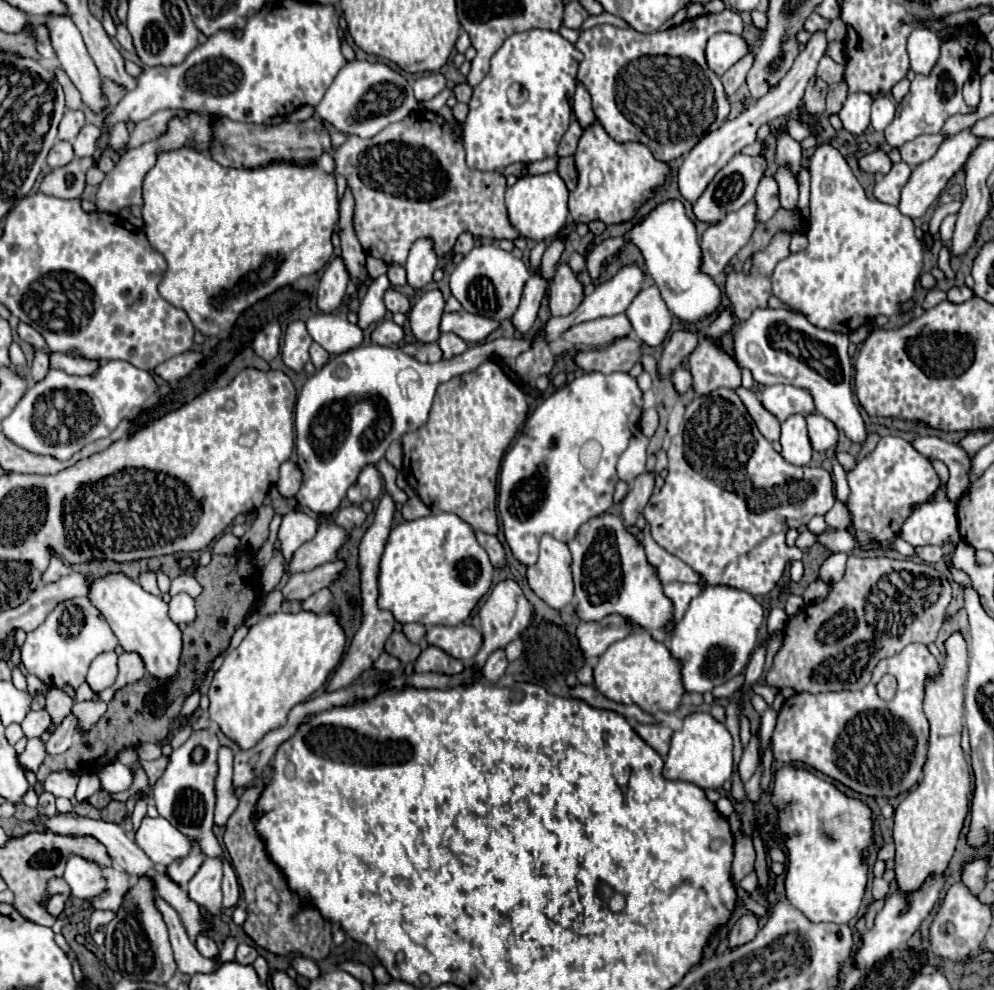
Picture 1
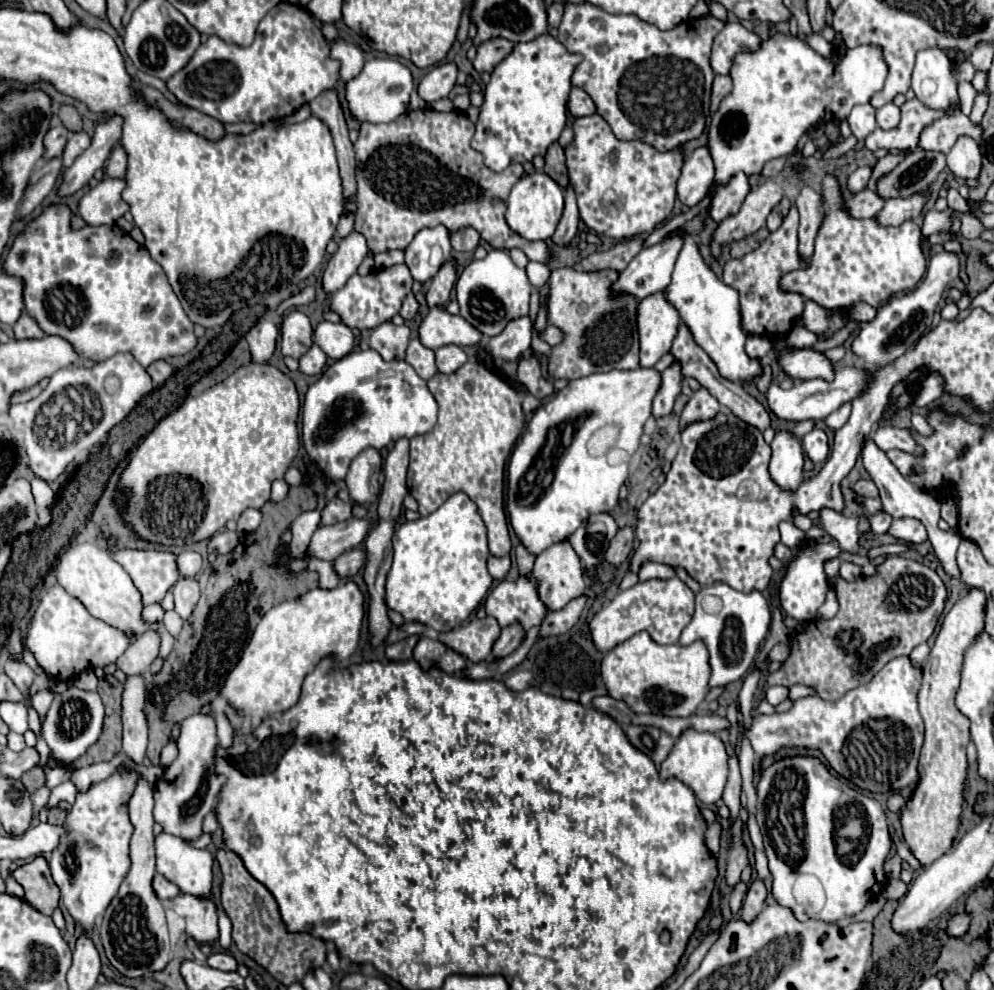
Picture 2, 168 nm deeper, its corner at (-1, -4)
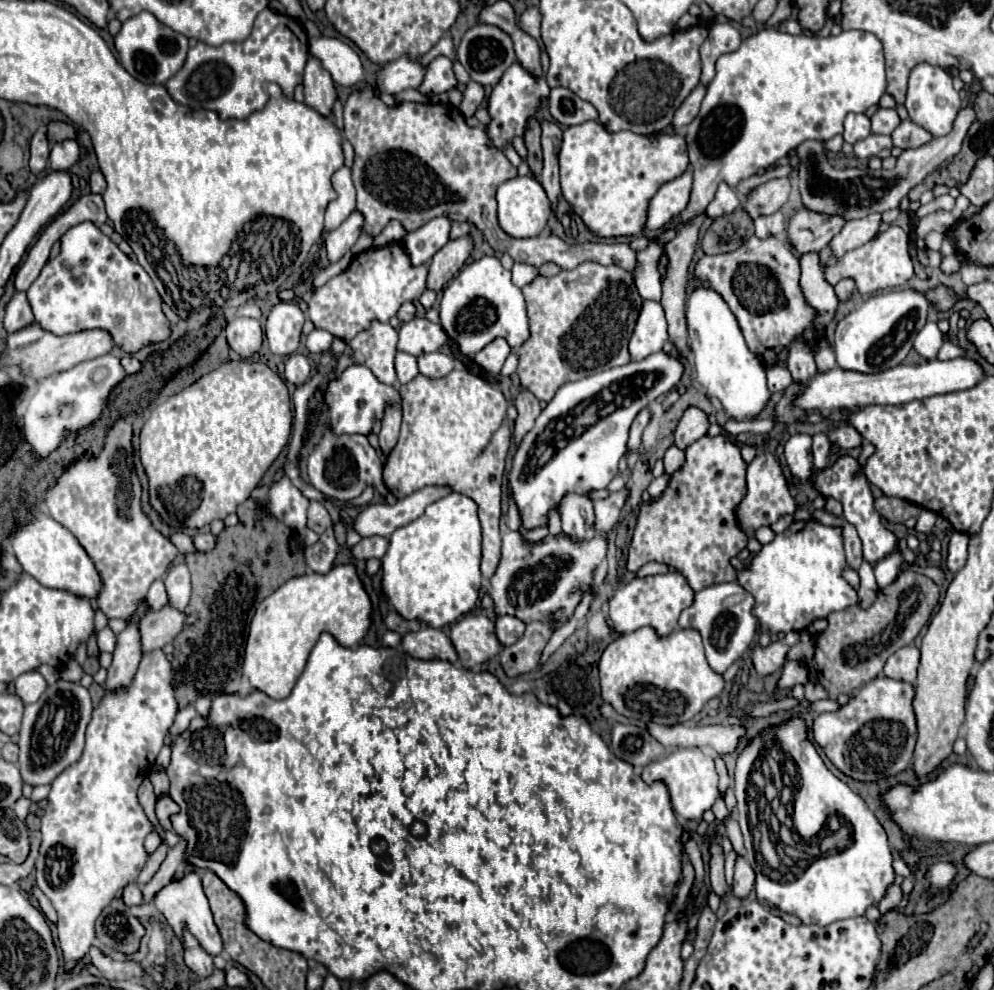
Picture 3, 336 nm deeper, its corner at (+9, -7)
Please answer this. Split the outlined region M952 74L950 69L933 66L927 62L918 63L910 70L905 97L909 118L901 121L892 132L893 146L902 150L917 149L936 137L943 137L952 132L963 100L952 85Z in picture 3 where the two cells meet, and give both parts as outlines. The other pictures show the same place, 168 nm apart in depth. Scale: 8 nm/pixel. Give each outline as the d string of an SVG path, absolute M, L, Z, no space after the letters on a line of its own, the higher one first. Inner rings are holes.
M927 62L916 64L910 70L907 81L907 93L905 97L905 108L908 117L929 131L933 137L943 137L952 132L954 120L962 107L962 100L958 91L952 85L952 71L942 67L930 65Z
M908 118L898 124L898 127L896 127L891 134L891 139L893 146L905 150L922 147L925 143L930 143L935 137L929 134L929 131L924 130L924 127L916 125L916 123L913 123L913 121Z

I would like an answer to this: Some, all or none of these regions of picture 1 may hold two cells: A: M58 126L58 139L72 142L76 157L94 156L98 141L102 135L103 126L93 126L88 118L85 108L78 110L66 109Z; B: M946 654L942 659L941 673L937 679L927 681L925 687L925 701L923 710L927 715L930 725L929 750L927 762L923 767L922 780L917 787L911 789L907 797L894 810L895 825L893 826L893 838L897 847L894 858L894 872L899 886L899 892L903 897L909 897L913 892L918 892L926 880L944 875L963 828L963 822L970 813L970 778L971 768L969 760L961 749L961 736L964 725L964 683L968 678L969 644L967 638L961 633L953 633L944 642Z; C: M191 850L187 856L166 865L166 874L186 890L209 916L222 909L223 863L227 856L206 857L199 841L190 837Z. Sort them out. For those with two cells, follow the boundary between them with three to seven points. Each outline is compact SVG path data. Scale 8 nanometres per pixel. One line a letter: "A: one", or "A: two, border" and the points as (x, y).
A: two, border (88, 121), (76, 134), (72, 143)
B: one
C: two, border (205, 856), (194, 874), (185, 884), (186, 886)

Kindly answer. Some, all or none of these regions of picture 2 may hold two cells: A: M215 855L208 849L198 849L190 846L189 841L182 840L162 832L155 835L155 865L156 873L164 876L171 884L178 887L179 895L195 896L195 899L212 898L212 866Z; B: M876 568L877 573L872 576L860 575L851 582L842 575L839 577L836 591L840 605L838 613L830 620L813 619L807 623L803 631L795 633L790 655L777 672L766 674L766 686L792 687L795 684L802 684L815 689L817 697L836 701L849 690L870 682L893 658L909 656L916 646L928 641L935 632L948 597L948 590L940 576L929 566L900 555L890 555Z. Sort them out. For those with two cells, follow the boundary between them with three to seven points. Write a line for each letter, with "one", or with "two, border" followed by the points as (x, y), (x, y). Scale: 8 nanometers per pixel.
A: one
B: one

